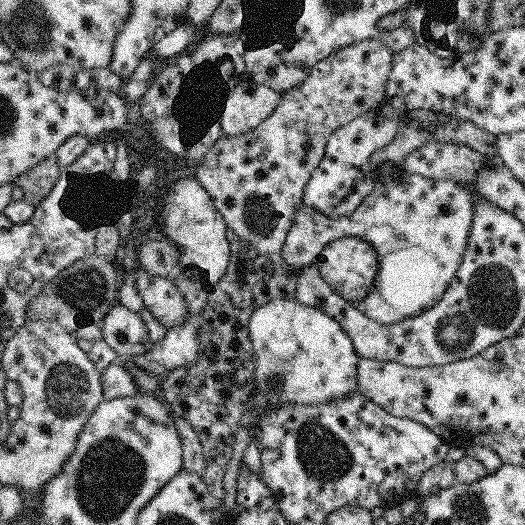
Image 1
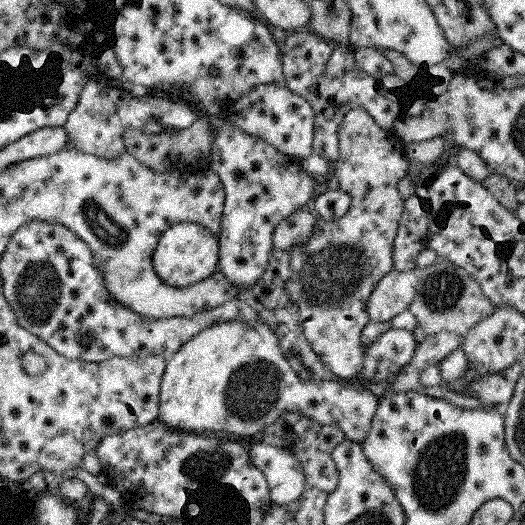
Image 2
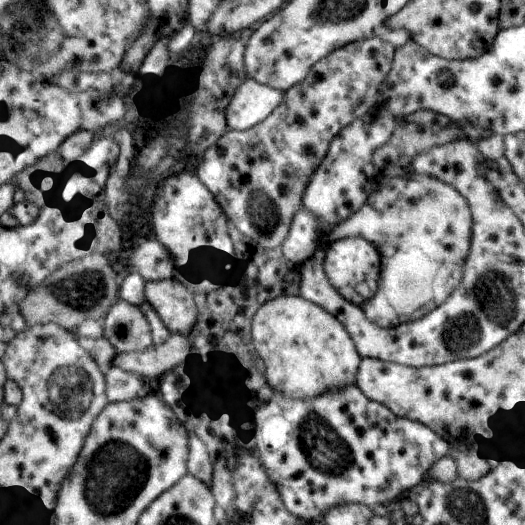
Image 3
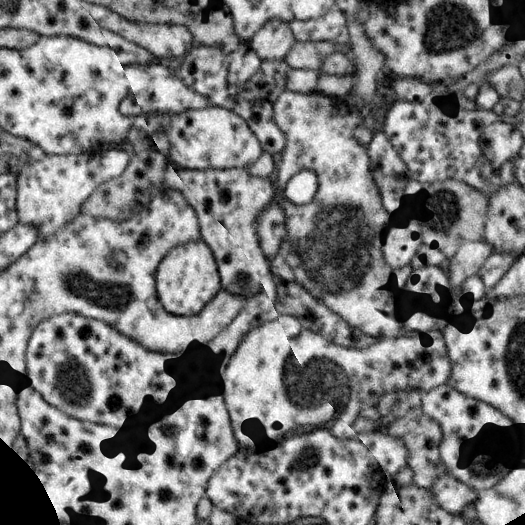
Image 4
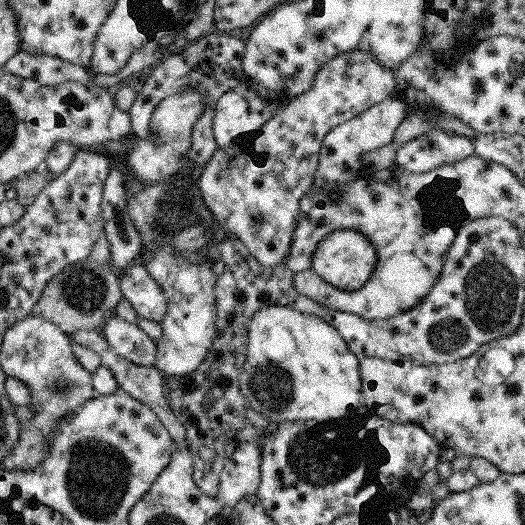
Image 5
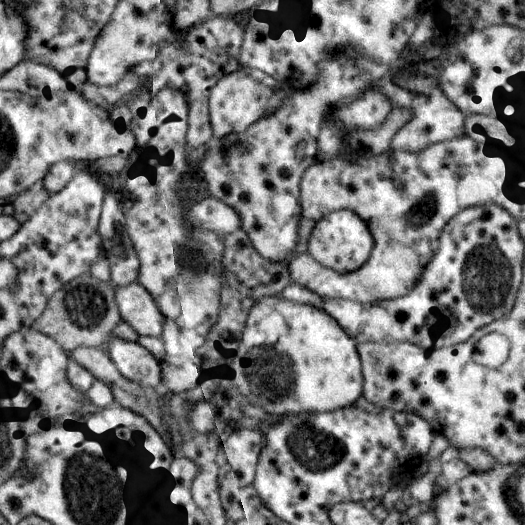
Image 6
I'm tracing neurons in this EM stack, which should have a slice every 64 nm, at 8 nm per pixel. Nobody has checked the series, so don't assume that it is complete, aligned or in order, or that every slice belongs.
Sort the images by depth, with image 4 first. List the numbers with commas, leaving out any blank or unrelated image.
4, 2, 6, 5, 1, 3

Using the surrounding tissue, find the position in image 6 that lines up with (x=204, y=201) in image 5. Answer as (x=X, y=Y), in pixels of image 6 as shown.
(x=202, y=186)

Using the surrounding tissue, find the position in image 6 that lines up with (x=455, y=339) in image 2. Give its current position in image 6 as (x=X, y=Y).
(x=71, y=354)

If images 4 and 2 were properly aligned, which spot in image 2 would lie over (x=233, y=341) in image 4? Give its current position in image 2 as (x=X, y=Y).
(x=200, y=329)

